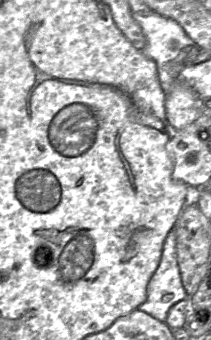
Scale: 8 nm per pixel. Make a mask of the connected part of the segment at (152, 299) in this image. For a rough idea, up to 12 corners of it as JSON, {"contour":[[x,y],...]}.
{"contour":[[175,225],[138,309],[165,322],[189,299],[178,265]]}

